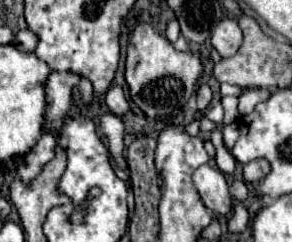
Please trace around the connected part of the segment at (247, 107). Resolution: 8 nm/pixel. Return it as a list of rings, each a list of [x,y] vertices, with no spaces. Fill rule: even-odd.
[[[251,89],[251,91],[245,91],[239,97],[239,113],[241,115],[251,113],[255,109],[255,105],[261,103],[261,101],[267,101],[267,97],[271,97],[271,93],[267,89]]]

